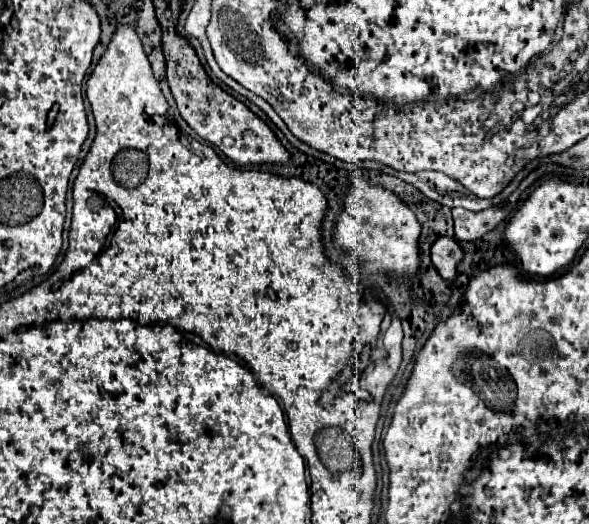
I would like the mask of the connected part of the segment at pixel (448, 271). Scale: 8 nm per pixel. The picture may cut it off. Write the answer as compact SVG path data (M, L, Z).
M440 237L434 241L430 249L430 257L438 275L446 281L452 281L456 277L456 265L458 261L462 261L464 253L454 237Z

